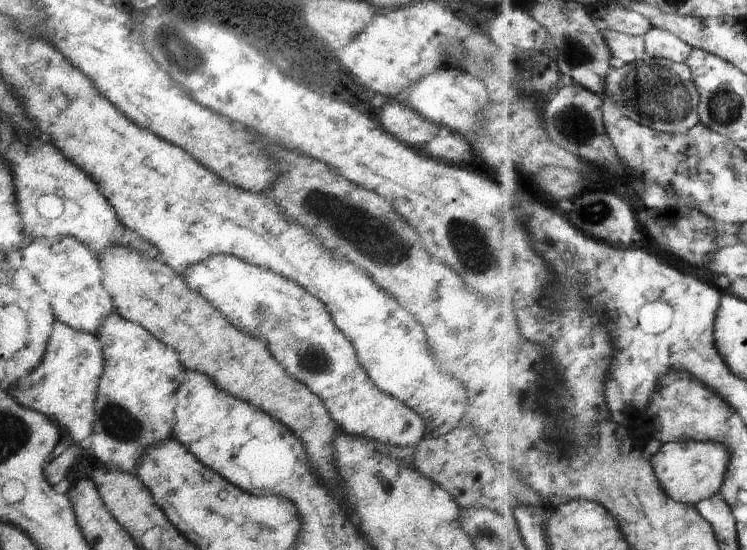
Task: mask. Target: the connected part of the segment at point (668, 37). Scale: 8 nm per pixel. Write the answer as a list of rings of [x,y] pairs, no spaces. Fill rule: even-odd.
[[[655,27],[648,31],[646,36],[646,53],[648,60],[670,59],[674,62],[688,62],[690,55],[696,50],[689,42],[672,34],[669,30],[660,30]]]

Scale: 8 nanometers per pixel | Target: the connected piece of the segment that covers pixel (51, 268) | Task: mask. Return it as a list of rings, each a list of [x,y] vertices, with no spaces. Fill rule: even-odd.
[[[74,237],[58,238],[58,240],[34,240],[38,246],[28,246],[26,268],[36,276],[36,282],[44,292],[44,300],[52,306],[60,306],[64,314],[58,321],[72,322],[71,327],[77,331],[97,334],[100,325],[108,315],[116,313],[112,297],[105,291],[102,284],[102,266],[94,258],[87,246],[80,244]],[[38,256],[38,258],[36,258]],[[44,264],[44,266],[42,266]]]

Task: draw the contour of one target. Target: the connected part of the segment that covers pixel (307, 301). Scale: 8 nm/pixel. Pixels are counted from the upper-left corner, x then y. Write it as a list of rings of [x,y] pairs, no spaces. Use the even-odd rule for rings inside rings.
[[[216,255],[208,257],[207,259],[201,260],[199,263],[191,264],[182,274],[182,278],[189,284],[193,291],[199,292],[204,295],[204,298],[217,308],[238,330],[262,340],[265,342],[268,350],[272,352],[272,356],[289,372],[292,378],[305,384],[316,396],[319,396],[325,407],[328,409],[332,420],[337,424],[338,429],[347,435],[356,435],[359,437],[367,437],[369,440],[378,441],[384,443],[385,445],[392,445],[393,447],[414,447],[417,442],[423,438],[426,427],[424,419],[416,412],[412,410],[407,404],[404,404],[401,400],[396,397],[385,393],[380,390],[374,383],[373,380],[367,375],[367,372],[362,368],[360,361],[358,360],[355,348],[352,346],[351,340],[346,338],[343,332],[334,324],[332,320],[332,315],[329,310],[316,298],[312,296],[311,292],[308,292],[305,288],[302,288],[296,282],[287,279],[285,276],[279,275],[278,273],[269,271],[268,269],[250,264],[245,260],[240,260],[234,255]]]

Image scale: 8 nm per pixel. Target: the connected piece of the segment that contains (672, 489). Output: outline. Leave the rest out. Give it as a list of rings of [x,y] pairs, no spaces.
[[[695,441],[666,443],[652,458],[656,474],[666,492],[677,501],[696,505],[714,496],[721,496],[730,467],[730,450],[716,441]]]

